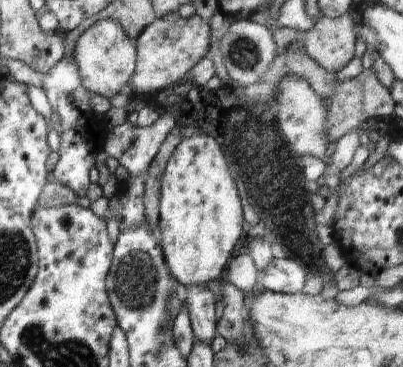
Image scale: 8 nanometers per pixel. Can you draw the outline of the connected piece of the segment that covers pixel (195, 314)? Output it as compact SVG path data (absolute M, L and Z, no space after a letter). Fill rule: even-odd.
M199 285L184 286L187 290L185 305L189 311L189 318L194 337L199 342L210 344L216 335L216 301L214 294Z

